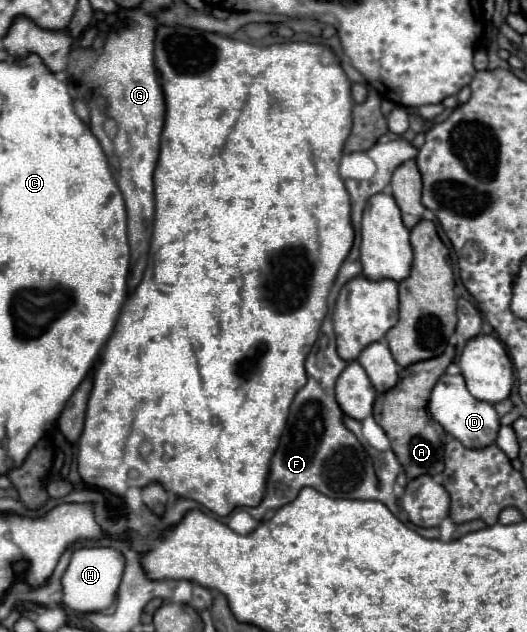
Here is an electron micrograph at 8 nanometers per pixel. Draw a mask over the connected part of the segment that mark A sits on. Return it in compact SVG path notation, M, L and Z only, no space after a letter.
M448 348L440 358L430 358L428 362L416 362L416 364L404 368L402 372L406 372L406 374L400 376L398 384L392 390L380 394L374 402L374 420L382 426L386 436L392 440L390 446L392 446L396 458L400 460L400 464L404 466L406 476L410 480L418 478L422 474L436 476L436 474L442 474L442 470L444 470L444 444L448 440L448 434L430 416L428 398L430 398L434 384L446 372L446 368L452 360L454 360L454 352L452 352L452 348Z

